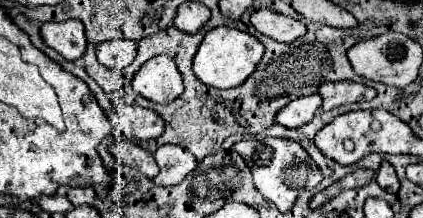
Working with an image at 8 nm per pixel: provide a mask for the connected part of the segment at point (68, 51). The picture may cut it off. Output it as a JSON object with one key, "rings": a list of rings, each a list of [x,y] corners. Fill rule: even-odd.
{"rings":[[[68,19],[60,23],[44,23],[40,33],[46,45],[56,49],[68,61],[80,59],[86,51],[84,23],[80,23],[78,19]]]}

